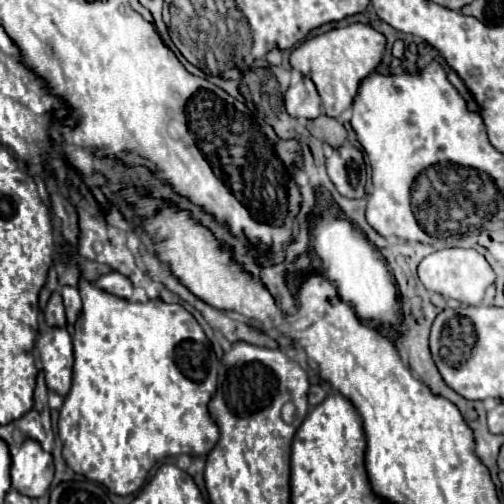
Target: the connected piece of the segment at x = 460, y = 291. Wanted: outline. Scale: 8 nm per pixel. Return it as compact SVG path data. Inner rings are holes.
M442 249L436 251L428 257L424 257L418 265L418 277L422 281L422 285L432 291L432 293L440 293L446 299L456 299L460 303L466 305L480 305L486 287L490 287L496 279L492 267L488 265L488 261L474 249Z

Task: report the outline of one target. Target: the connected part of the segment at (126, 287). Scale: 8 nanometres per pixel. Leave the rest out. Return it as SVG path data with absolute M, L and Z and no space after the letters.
M112 271L108 275L102 275L96 281L96 287L100 287L106 293L112 293L116 297L132 299L132 283L130 283L130 279L126 279L124 275L118 275L116 271Z

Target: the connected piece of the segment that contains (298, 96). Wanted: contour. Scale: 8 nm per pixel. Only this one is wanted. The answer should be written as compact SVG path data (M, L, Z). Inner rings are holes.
M306 77L298 85L294 85L286 91L284 103L286 103L288 115L294 119L308 121L308 119L316 119L320 115L320 95L318 95L314 83Z

